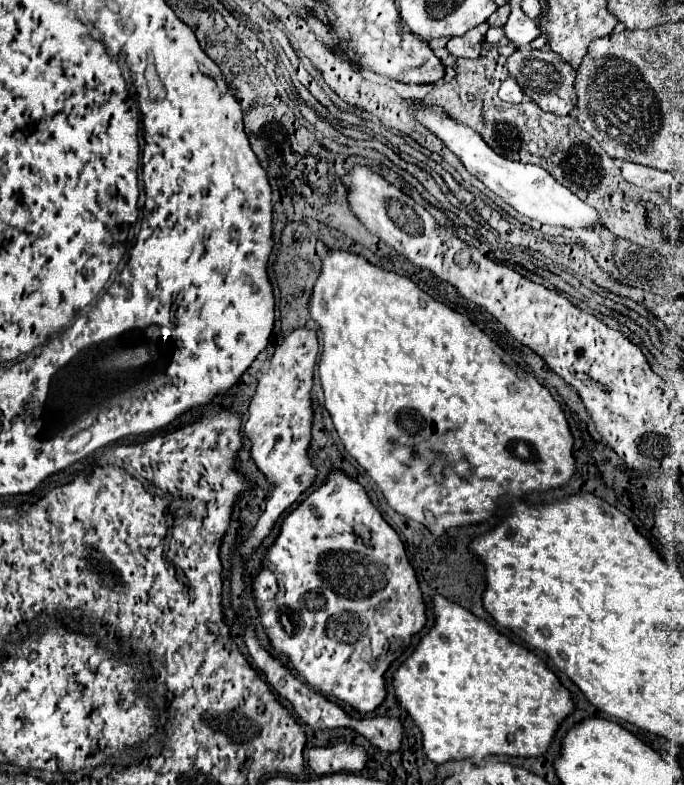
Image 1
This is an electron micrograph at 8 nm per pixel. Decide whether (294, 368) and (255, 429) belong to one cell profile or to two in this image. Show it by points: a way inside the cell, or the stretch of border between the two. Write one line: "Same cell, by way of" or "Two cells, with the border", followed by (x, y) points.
Same cell, by way of (273, 399)

